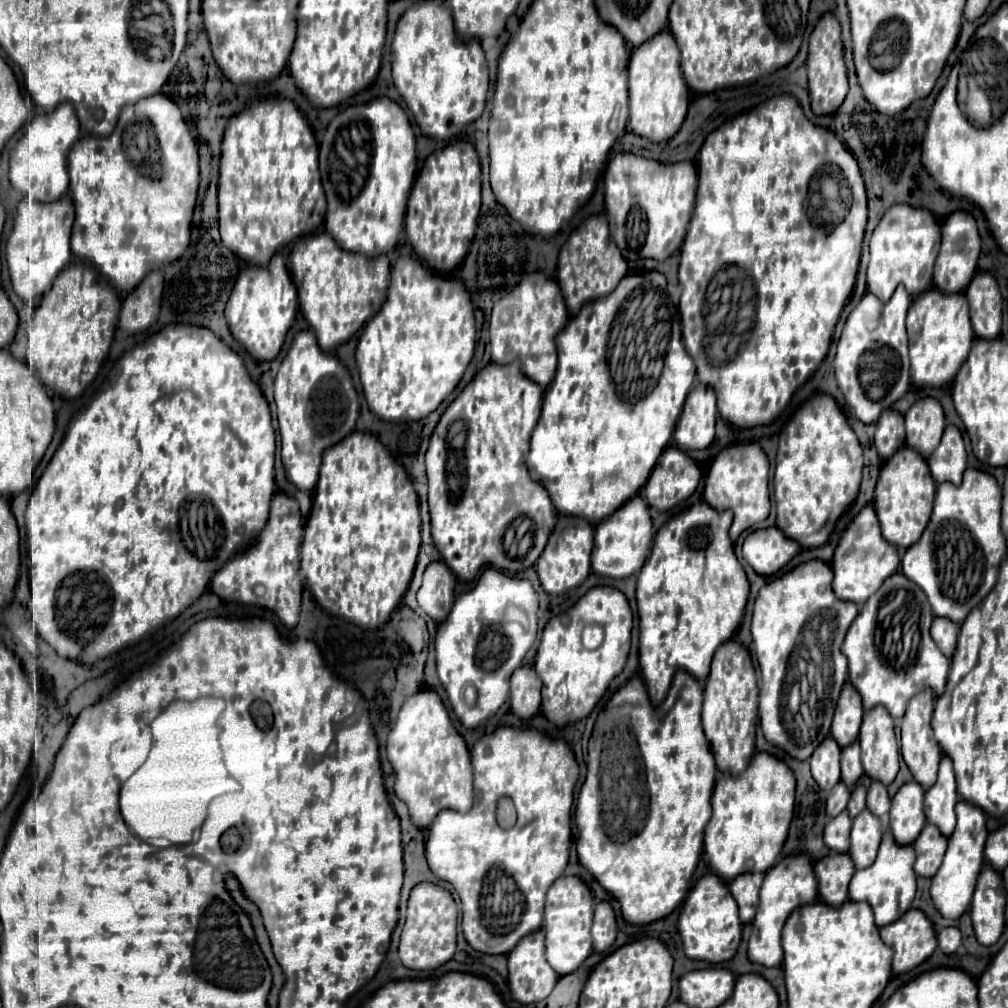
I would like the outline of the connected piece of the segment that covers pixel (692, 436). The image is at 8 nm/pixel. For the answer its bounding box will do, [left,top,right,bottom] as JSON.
[673,386,717,452]

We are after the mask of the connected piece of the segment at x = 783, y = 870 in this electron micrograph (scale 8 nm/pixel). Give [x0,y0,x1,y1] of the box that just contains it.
[749,854,817,968]

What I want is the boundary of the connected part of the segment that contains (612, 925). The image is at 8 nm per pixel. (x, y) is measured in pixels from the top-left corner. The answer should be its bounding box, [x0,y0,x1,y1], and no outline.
[593,902,617,952]

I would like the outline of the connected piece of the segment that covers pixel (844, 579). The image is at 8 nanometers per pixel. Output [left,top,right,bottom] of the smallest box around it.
[831,506,901,606]

